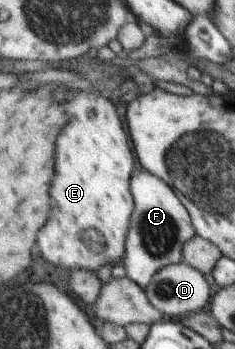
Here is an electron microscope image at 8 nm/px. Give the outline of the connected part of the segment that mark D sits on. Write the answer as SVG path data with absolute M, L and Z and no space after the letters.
M181 261L175 265L161 268L144 288L147 299L153 308L157 308L163 317L177 320L184 314L207 309L214 289L209 286L200 271Z

